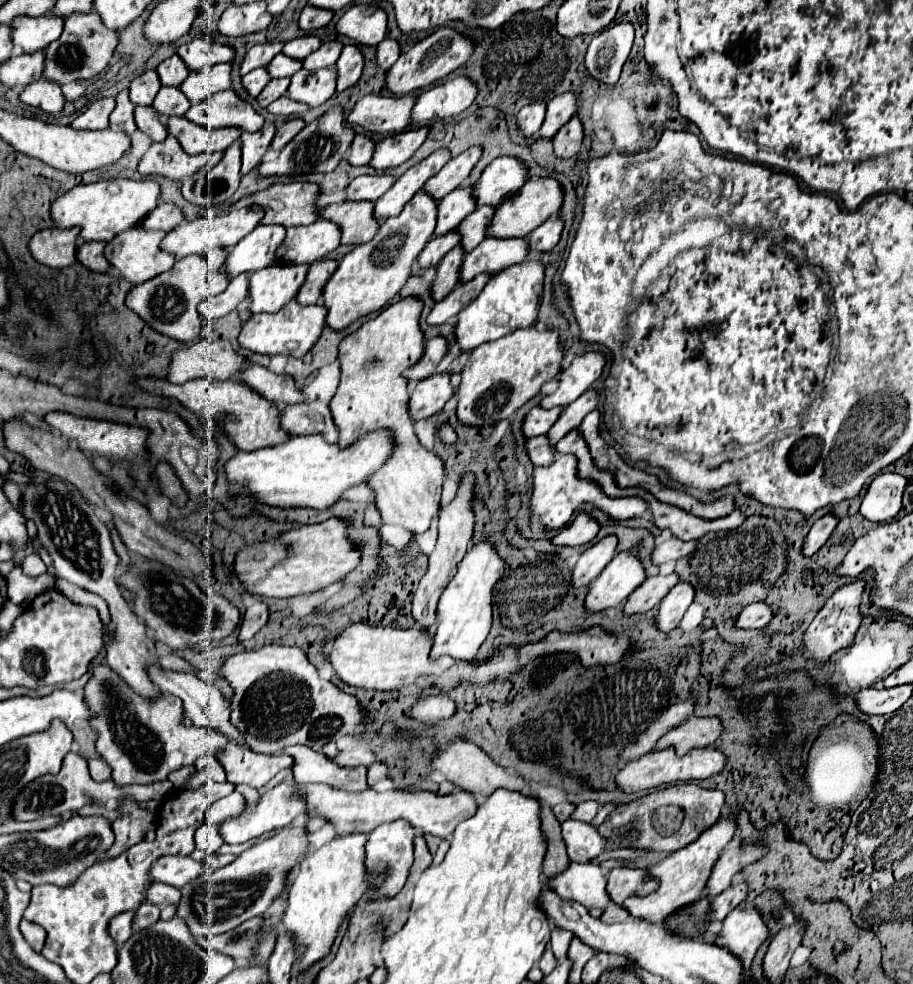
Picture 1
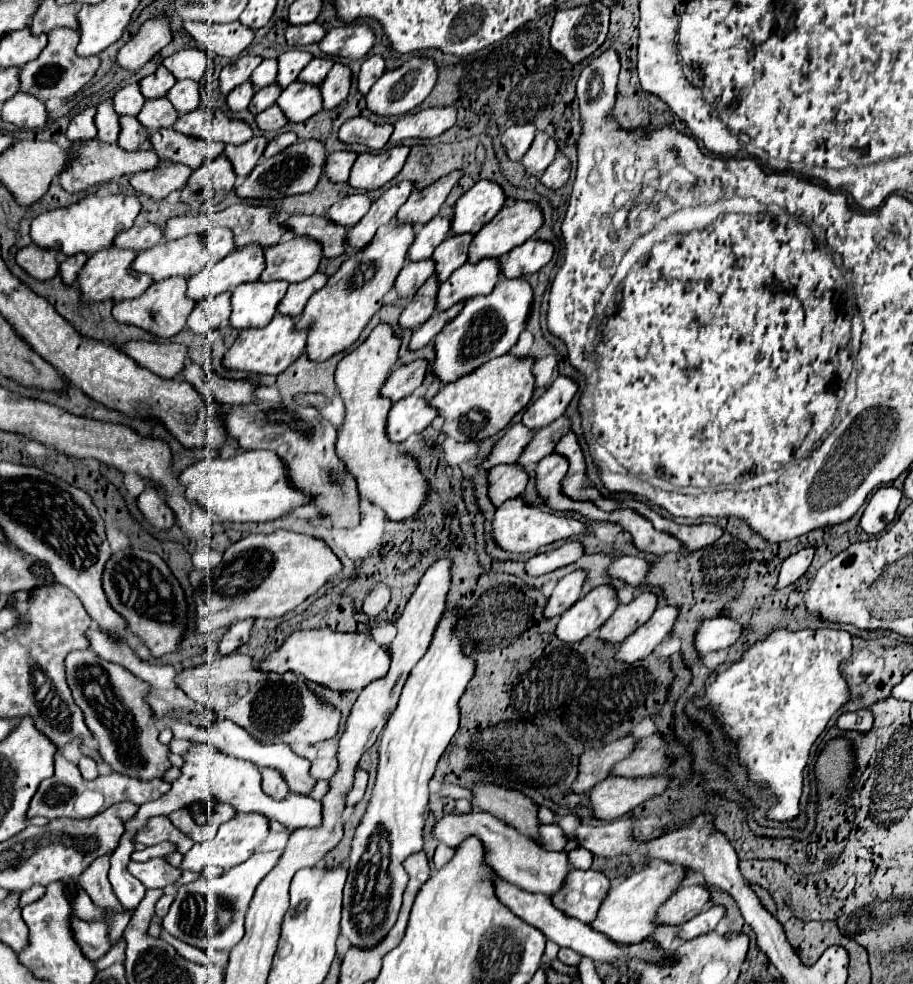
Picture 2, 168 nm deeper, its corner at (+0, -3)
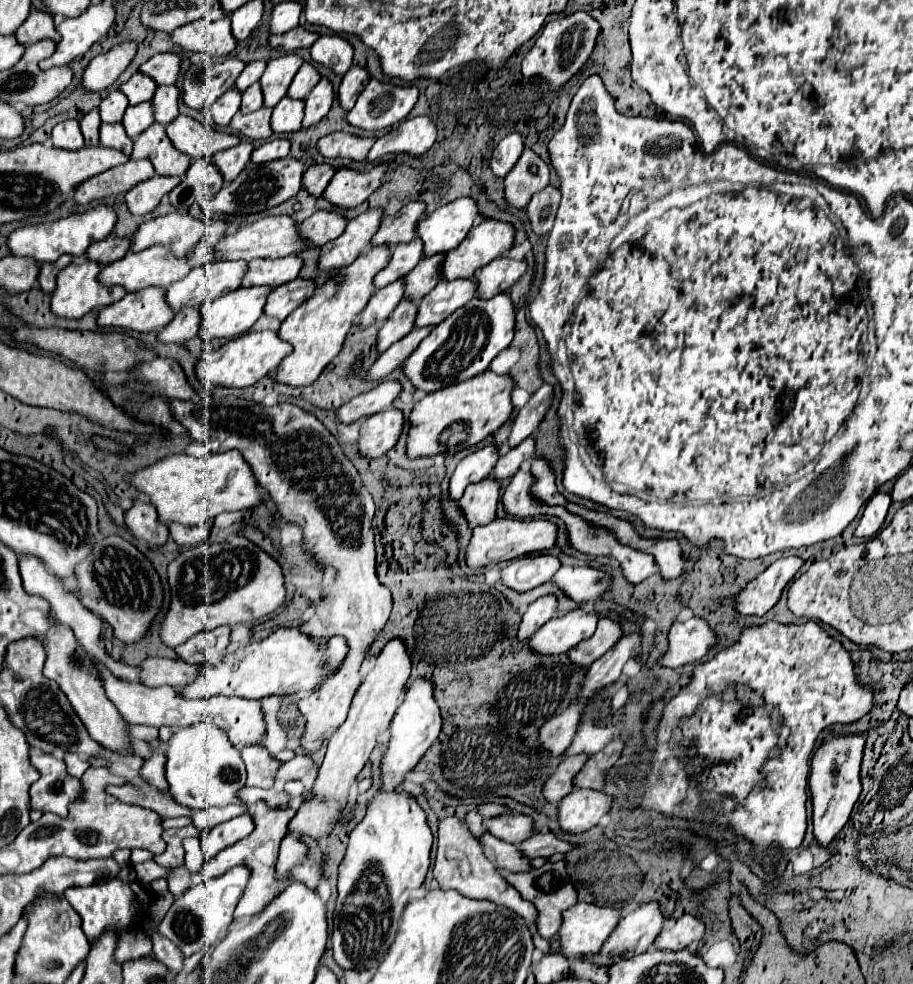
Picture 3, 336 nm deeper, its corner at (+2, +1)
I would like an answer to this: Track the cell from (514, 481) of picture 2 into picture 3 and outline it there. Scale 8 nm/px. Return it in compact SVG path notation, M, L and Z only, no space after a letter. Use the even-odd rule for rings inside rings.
M488 476L466 488L464 496L460 498L460 508L464 510L470 526L474 528L478 524L488 524L496 518L498 500L500 500L500 480Z

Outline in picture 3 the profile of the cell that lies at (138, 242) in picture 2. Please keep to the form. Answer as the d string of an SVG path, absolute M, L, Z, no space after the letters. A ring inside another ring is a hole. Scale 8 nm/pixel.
M110 234L108 238L98 240L96 244L92 244L92 248L88 248L86 258L102 262L102 264L110 264L110 262L120 260L122 256L126 256L130 252L130 244L132 244L130 238Z

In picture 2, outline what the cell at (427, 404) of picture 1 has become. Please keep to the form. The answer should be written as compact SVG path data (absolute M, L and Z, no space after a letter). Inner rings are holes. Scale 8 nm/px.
M408 396L400 402L392 404L390 416L386 418L386 434L390 442L400 444L412 434L420 434L432 420L436 418L436 410L424 398Z

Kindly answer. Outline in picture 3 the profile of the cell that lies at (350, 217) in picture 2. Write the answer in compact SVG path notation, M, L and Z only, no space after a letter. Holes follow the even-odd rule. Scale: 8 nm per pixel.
M318 210L310 218L306 218L298 228L300 236L312 242L316 248L324 246L326 242L338 238L348 226L348 218L336 210Z

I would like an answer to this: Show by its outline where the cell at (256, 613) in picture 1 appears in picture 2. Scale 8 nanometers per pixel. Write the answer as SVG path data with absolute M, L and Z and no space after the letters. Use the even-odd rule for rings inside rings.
M252 618L248 620L242 620L242 622L236 622L228 628L228 632L220 638L220 642L216 644L216 650L218 654L226 656L226 654L232 654L234 650L238 650L244 642L248 642L250 638L250 630L252 630Z

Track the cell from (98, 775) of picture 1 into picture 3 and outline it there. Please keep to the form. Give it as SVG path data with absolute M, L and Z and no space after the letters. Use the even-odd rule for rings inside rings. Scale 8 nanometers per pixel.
M68 752L68 756L64 756L64 762L66 762L66 766L68 766L68 772L72 774L72 776L76 776L76 778L80 778L88 768L90 768L90 764L86 762L86 760L82 760L78 754L74 754L74 752Z

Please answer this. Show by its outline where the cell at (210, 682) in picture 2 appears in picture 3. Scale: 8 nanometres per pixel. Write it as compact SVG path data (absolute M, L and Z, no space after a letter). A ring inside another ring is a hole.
M148 658L140 664L144 686L174 686L184 688L200 676L202 664L188 664L184 660L166 660L166 658Z

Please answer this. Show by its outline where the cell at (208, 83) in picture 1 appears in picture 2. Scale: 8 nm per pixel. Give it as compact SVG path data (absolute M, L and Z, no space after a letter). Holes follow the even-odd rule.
M178 80L166 94L166 98L172 102L174 110L178 116L188 114L198 108L200 104L200 92L198 92L198 82L194 80Z

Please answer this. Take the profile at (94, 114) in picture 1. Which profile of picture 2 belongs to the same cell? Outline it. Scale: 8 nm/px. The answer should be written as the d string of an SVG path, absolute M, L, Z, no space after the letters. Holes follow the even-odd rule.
M88 108L82 114L72 118L72 122L68 126L68 132L66 132L66 138L70 142L88 142L88 140L96 138L94 112L96 112L96 108Z

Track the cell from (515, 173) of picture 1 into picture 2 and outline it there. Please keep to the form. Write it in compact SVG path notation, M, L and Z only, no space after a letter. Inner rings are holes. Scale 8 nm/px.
M480 180L474 184L462 198L454 204L454 216L450 232L458 234L476 234L484 224L488 224L498 210L502 210L506 198L498 184L490 180Z

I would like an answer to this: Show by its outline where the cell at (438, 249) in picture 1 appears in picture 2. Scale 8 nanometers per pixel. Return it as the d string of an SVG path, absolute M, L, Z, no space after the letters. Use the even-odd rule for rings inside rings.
M420 260L420 262L408 262L402 272L398 274L398 280L394 284L396 296L410 300L414 296L414 290L420 288L434 272L432 260Z

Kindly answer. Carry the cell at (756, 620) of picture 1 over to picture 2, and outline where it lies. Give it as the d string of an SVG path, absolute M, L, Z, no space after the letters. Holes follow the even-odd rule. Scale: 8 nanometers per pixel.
M716 616L716 618L704 620L698 626L698 632L694 634L694 648L702 658L708 652L730 648L740 634L742 634L742 626L736 624L736 620L726 616Z

